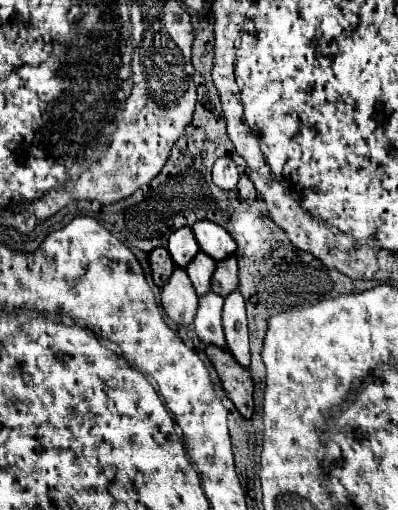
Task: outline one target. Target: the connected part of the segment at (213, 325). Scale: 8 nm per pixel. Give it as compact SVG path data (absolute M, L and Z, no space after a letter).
M208 292L204 298L200 298L198 314L194 318L194 330L204 346L212 344L228 350L222 330L222 306L224 306L224 298L214 292Z

